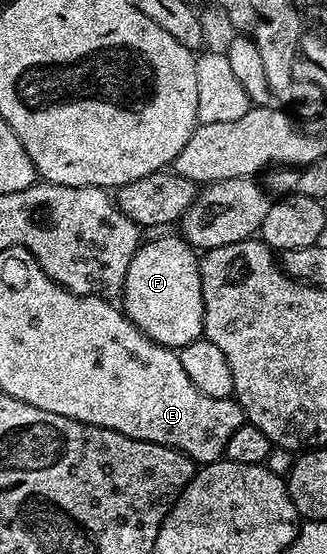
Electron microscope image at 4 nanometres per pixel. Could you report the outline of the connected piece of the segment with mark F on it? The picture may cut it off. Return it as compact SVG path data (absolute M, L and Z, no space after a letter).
M174 236L140 244L123 280L121 308L146 337L178 351L203 337L203 296L200 254L182 236Z

